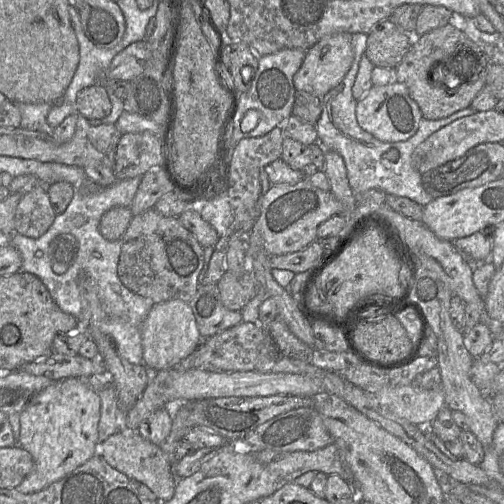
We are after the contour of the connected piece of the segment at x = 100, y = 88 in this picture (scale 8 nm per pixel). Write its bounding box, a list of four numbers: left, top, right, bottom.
[76,83,112,120]

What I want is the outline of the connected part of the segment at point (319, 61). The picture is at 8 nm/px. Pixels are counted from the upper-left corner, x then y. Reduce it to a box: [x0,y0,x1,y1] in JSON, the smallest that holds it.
[293,33,353,98]

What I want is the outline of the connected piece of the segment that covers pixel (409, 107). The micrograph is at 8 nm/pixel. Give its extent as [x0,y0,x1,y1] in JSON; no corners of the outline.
[356,80,423,142]

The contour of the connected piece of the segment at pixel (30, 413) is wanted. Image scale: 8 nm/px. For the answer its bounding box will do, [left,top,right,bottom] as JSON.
[16,377,101,494]

